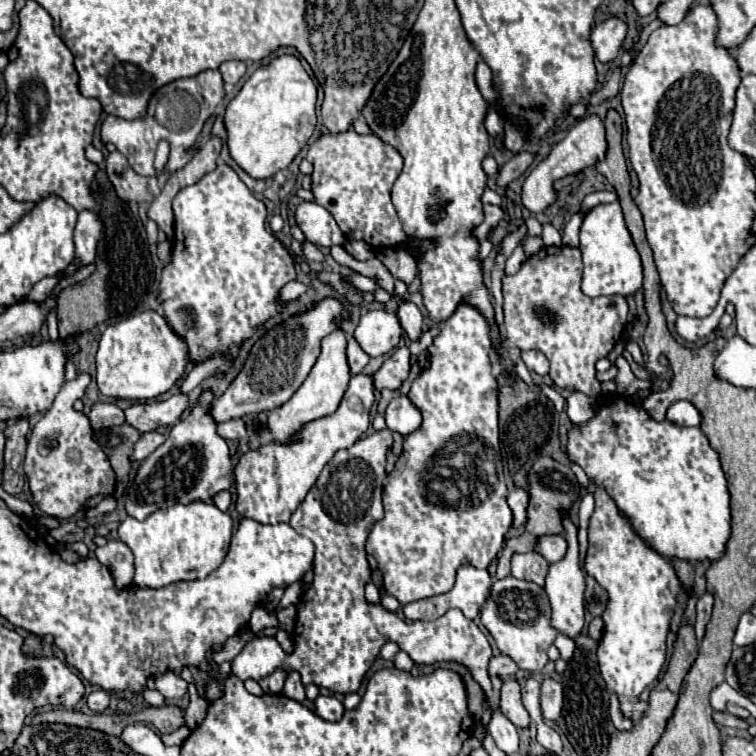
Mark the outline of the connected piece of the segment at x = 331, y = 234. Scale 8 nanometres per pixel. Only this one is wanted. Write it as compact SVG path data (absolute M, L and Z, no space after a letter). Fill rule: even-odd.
M302 202L296 208L296 224L304 232L306 240L316 246L330 248L334 244L344 244L346 240L330 212L316 202Z

